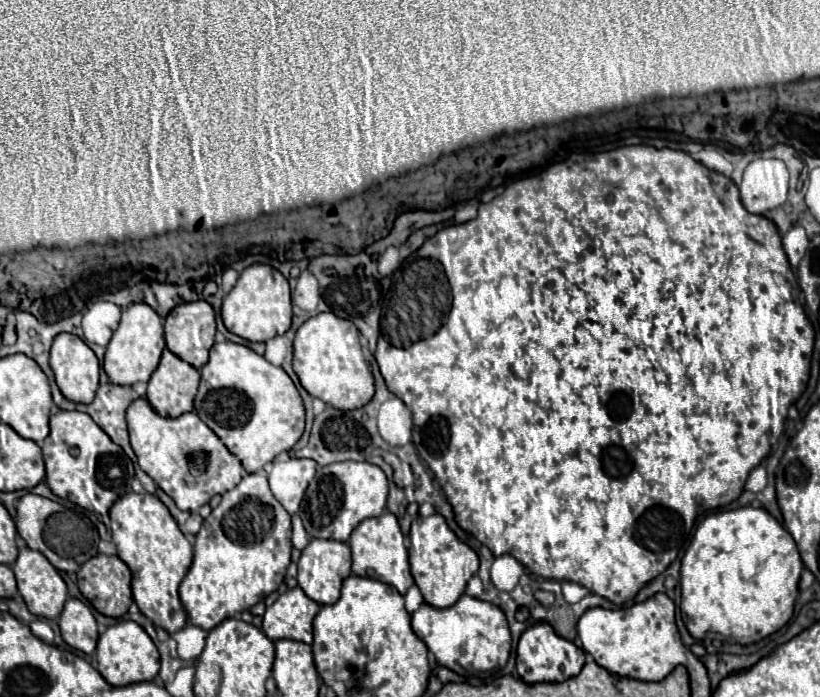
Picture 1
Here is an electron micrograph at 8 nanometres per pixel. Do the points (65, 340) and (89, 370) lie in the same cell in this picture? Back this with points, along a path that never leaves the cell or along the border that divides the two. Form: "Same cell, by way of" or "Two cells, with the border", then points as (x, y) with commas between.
Same cell, by way of (73, 359)

